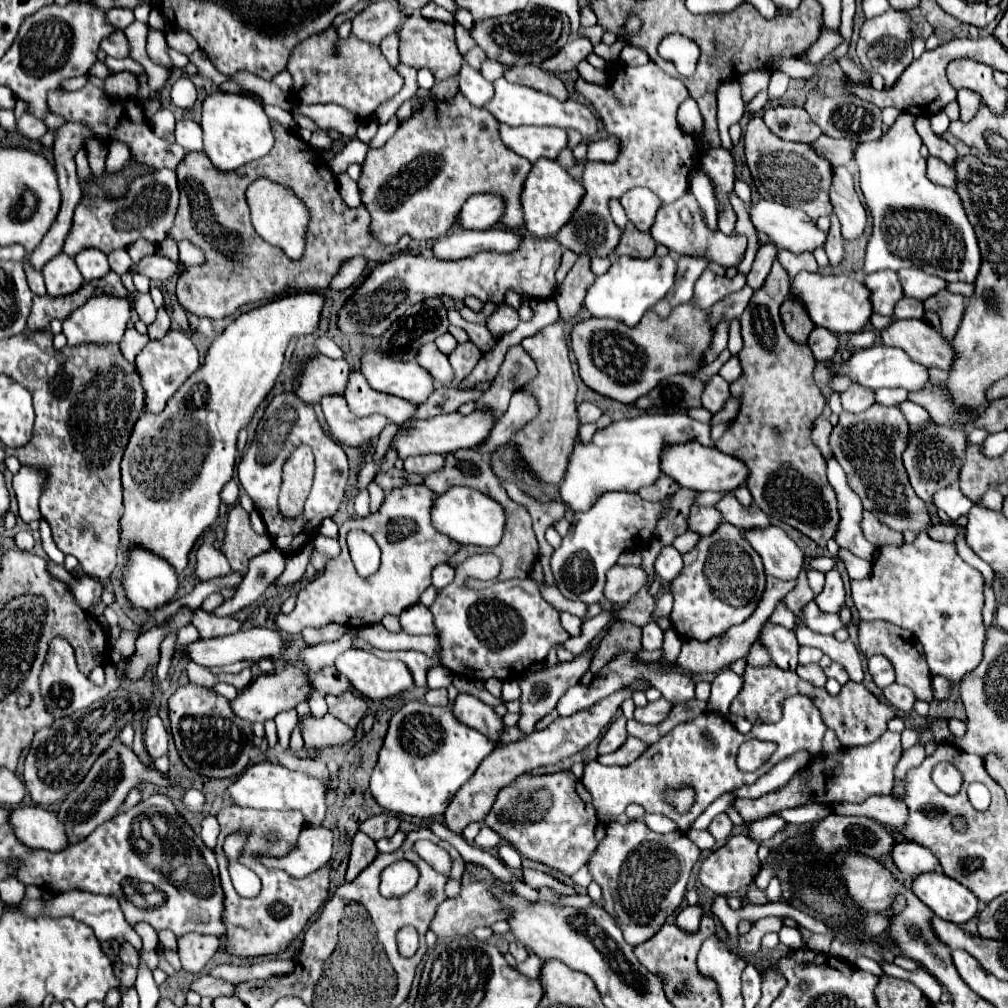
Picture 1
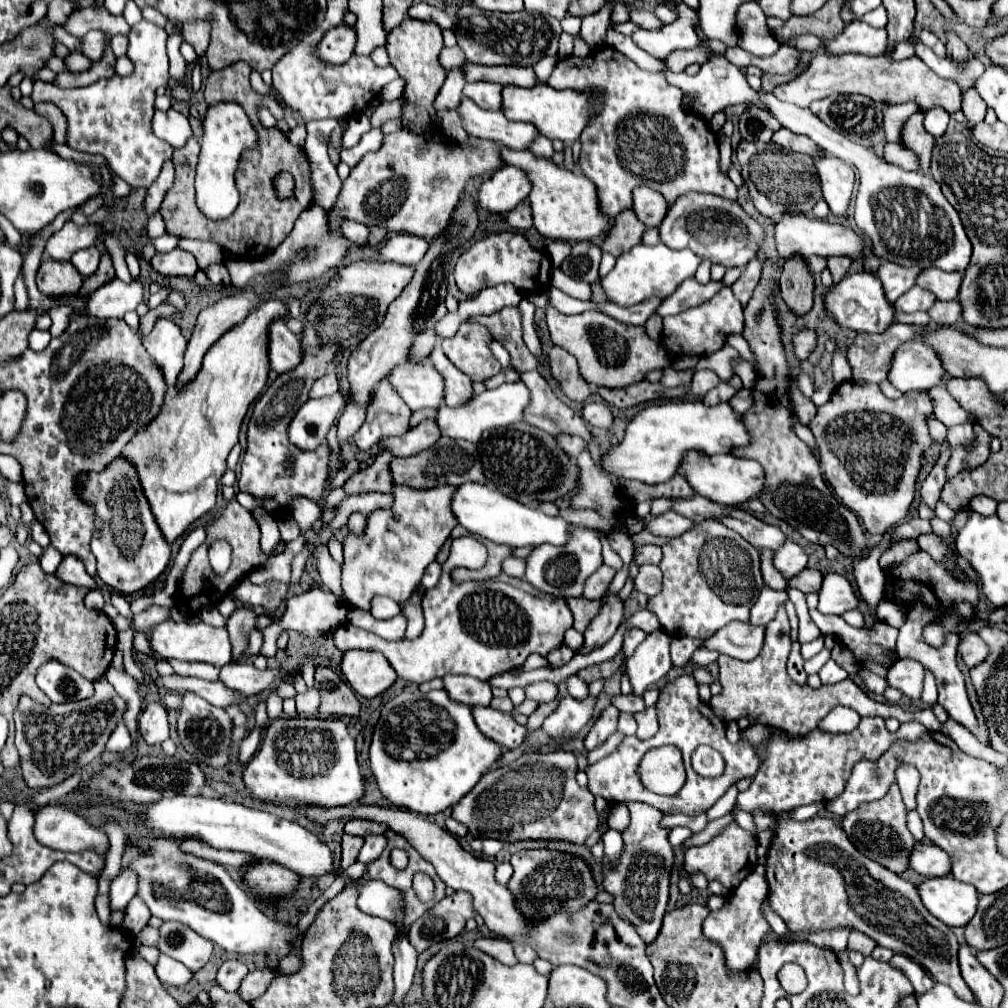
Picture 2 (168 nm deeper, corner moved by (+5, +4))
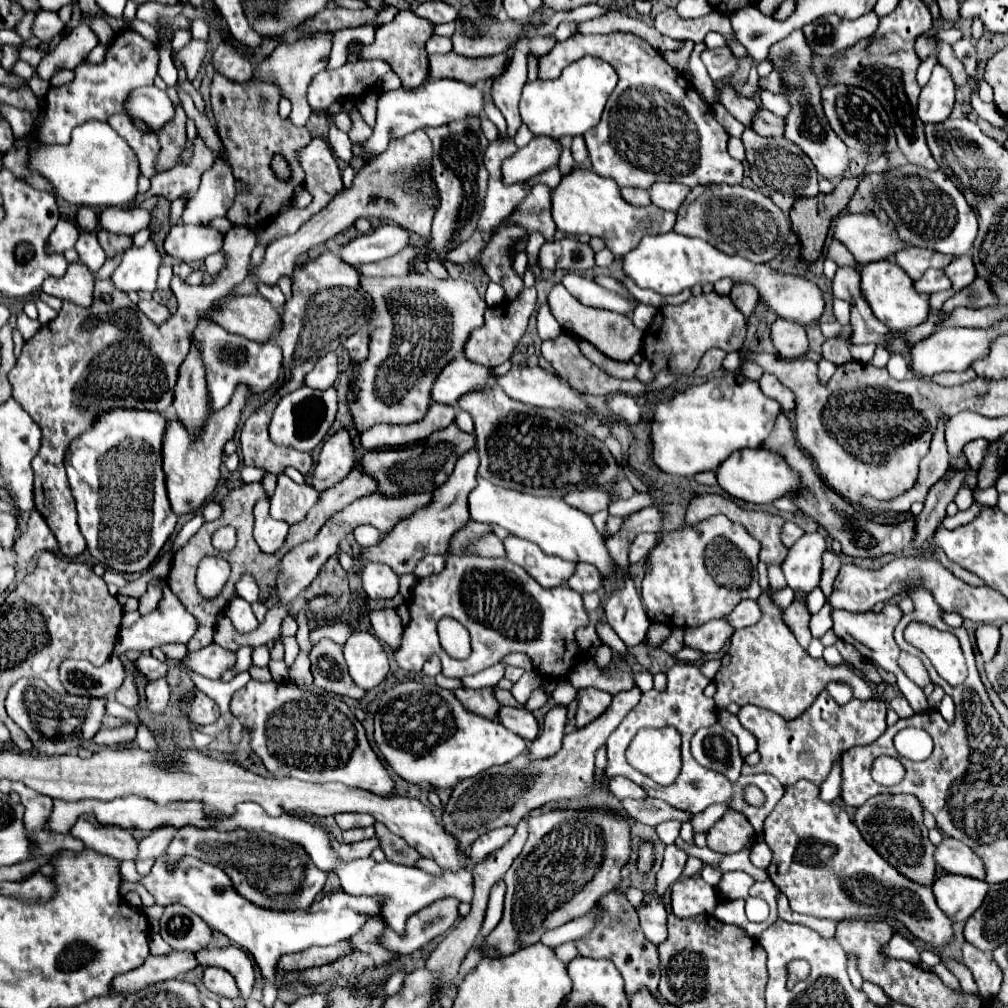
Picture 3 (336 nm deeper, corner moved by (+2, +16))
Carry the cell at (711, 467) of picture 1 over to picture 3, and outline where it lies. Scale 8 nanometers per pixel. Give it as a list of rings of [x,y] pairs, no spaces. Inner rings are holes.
[[[767,448],[735,452],[735,456],[729,456],[729,460],[725,460],[725,464],[721,464],[721,468],[717,468],[715,474],[717,474],[719,486],[725,492],[757,506],[773,504],[783,496],[793,496],[801,484],[797,472],[777,452],[771,452]]]

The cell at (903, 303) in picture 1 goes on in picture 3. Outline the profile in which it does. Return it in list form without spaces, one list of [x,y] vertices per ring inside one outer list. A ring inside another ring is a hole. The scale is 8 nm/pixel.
[[[929,270],[929,272],[925,272],[925,276],[921,280],[915,282],[915,288],[919,292],[933,294],[933,292],[951,288],[951,280],[949,280],[949,276],[943,270]]]

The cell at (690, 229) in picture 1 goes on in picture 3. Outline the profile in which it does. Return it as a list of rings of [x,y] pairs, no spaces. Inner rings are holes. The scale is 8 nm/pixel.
[[[727,184],[697,186],[677,210],[675,232],[701,238],[725,254],[739,254],[751,262],[769,262],[787,246],[791,222],[761,190],[755,192],[751,188]]]

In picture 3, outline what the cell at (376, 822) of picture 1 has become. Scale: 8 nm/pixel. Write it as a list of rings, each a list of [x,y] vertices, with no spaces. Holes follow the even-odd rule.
[[[335,814],[335,822],[339,824],[341,830],[365,828],[365,826],[375,824],[373,816],[369,816],[369,814]]]

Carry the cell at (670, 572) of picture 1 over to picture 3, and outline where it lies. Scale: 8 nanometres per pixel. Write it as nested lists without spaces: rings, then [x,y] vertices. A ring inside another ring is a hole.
[[[639,534],[633,542],[631,542],[631,548],[629,548],[629,562],[635,564],[639,562],[641,558],[647,556],[647,552],[657,544],[657,536],[655,534]]]

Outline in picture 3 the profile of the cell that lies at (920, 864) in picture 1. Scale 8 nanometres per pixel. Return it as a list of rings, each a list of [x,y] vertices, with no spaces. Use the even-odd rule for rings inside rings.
[[[945,838],[943,844],[937,846],[935,860],[943,870],[947,870],[951,874],[961,874],[961,876],[985,880],[985,864],[981,862],[981,858],[973,850],[969,850],[959,840]]]

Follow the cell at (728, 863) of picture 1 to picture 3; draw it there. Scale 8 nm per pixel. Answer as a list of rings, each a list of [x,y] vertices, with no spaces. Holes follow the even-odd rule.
[[[727,810],[715,826],[707,832],[707,848],[721,854],[733,854],[745,848],[749,836],[753,836],[753,828],[743,812]]]

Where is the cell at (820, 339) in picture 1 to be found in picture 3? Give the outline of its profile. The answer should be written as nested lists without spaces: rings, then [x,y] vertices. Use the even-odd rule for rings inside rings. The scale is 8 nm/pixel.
[[[777,318],[771,324],[771,342],[779,356],[801,358],[807,352],[807,334],[799,324]]]

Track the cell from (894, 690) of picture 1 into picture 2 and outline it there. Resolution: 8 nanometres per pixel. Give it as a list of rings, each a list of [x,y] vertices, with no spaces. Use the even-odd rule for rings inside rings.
[[[860,668],[860,672],[858,672],[858,674],[862,676],[862,680],[864,680],[866,688],[868,688],[870,692],[874,692],[874,694],[884,694],[884,690],[888,688],[888,684],[886,684],[886,680],[884,680],[884,678],[880,678],[880,676],[876,676],[876,674],[868,672],[866,668]]]

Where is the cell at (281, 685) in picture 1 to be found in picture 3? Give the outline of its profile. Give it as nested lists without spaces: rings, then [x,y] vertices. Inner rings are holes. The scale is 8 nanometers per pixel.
[[[143,654],[135,660],[135,668],[147,678],[147,680],[157,680],[161,676],[167,676],[167,664],[159,662],[151,654]]]

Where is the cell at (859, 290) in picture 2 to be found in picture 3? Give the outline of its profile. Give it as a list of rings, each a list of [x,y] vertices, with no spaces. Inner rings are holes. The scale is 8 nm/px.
[[[879,260],[863,266],[861,288],[865,292],[869,306],[873,308],[873,314],[895,332],[907,332],[915,328],[921,322],[925,322],[931,314],[931,304],[929,304],[931,296],[917,292],[913,288],[913,280],[905,274],[905,270],[893,264],[891,260]]]

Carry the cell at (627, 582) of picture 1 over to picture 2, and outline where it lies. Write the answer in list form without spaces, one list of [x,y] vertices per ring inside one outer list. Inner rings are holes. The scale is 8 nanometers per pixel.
[[[602,564],[602,566],[586,580],[584,598],[588,598],[588,600],[600,600],[600,598],[606,594],[606,590],[608,590],[614,574],[616,574],[614,568]]]

